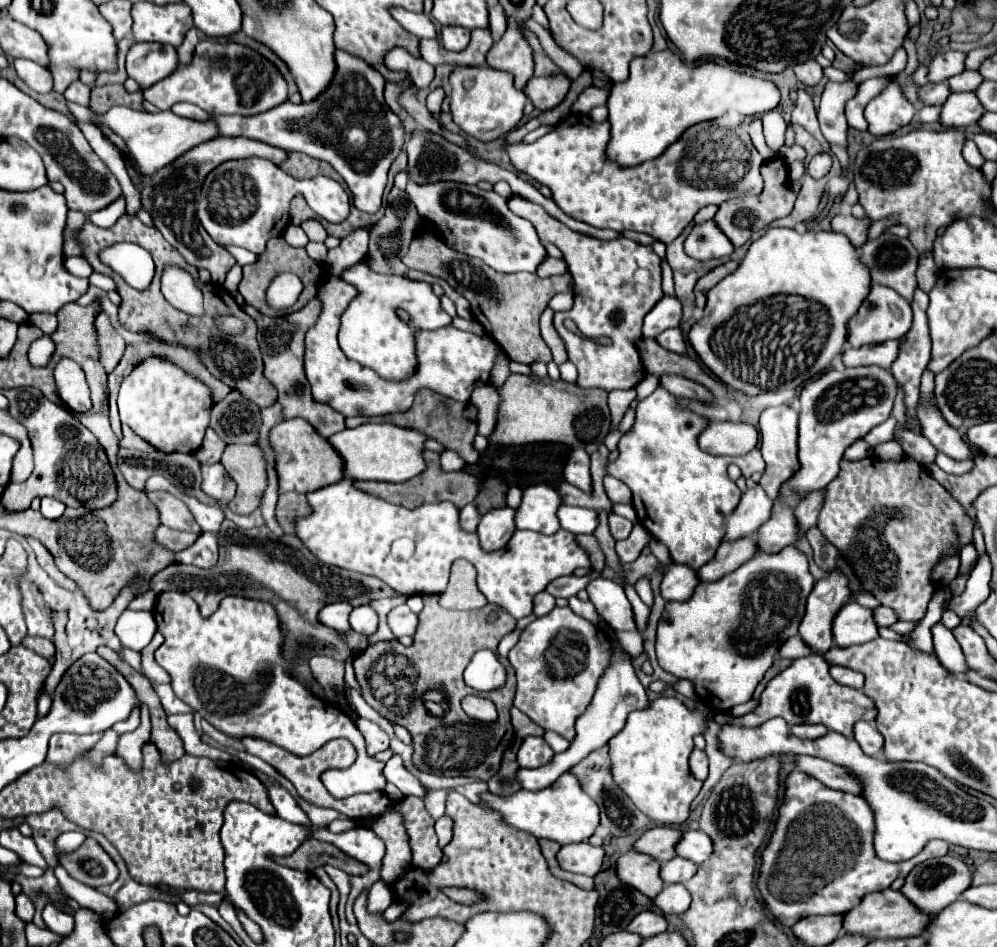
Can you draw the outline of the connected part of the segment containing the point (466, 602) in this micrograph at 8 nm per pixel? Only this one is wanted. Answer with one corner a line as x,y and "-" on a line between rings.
455,563
451,571
449,589
445,593
449,599
453,599
451,609
477,609
485,605
485,595
477,589
475,583
475,569
469,563

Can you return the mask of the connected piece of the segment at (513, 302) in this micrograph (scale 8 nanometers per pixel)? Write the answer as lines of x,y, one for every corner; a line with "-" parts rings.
421,233
415,235
409,253
405,255
405,265
409,269
425,271
429,275
445,279
457,293
461,293
471,303
473,317
485,327
485,331
499,343
499,347
517,363
535,363
535,361
521,361
517,357
537,357
539,361
551,361
551,351
547,343
539,335
539,315
545,311
547,303
553,295
571,291
571,277
559,275
541,279
537,273
513,273
501,275
489,269
481,261
473,261
459,251
449,249
437,235

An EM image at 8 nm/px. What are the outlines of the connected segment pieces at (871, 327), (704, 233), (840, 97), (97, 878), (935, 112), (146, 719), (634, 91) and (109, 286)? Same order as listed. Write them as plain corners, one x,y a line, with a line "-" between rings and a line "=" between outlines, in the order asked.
873,285
869,297
863,301
859,307
857,315
849,321
849,339
847,343
853,347
869,345
869,343
885,343
889,339
901,339
911,329
913,323
913,313
911,313
911,303
897,295
891,287
885,285
=
715,219
695,225
691,233
687,235
683,247
685,247
685,253
697,261
707,261
713,257
727,257
733,253
733,243
717,227
=
827,81
823,97
821,97
821,107
819,107
819,123
823,137
829,143
837,145
847,145
847,119
845,119
845,103
857,93
857,83
845,81
845,83
835,83
=
85,841
83,847
79,847
77,851
61,855
59,865
65,867
65,871
73,879
89,887
109,885
119,877
115,861
103,851
103,847
97,841
=
925,105
923,109
917,111
917,117
921,119
921,123
935,123
935,121
939,121
939,113
941,113
941,107
=
145,704
140,707
140,725
133,733
125,733
119,737
119,745
117,745
117,755
125,759
125,763
129,763
129,767
137,769
141,767
141,747
150,741
151,718
149,709
=
671,49
657,53
649,51
631,61
629,79
615,83
609,93
607,107
611,141
607,157
623,167
633,167
661,155
687,127
695,123
721,117
729,109
735,109
741,115
765,113
775,109
779,101
781,93
775,83
747,75
729,61
689,63
683,55
673,53
=
93,273
89,279
91,279
91,285
101,287
103,291
117,291
117,285
115,285
115,281
113,281
109,275
103,275
103,273

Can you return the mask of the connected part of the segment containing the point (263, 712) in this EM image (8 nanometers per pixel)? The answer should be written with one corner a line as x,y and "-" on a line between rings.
167,591
159,595
153,613
159,631
165,637
165,643
155,653
157,663
171,675
175,695
185,701
193,711
197,711
203,719
207,719
213,727
235,739
265,739
281,749
287,749
293,755
311,755
331,739
349,739
357,751
357,761
343,771
325,771
321,775
321,781
327,791
337,799
345,799
357,793
385,789
387,781
383,777
383,763
365,753
363,735
355,727
353,719
347,717
347,713
343,713
343,709
339,709
337,705
329,705
327,701
317,699
289,675
287,661
281,657
281,629
277,623
277,615
269,603
229,595
225,601
221,601
219,609
209,619
205,619
201,617
197,603
189,599
189,595

